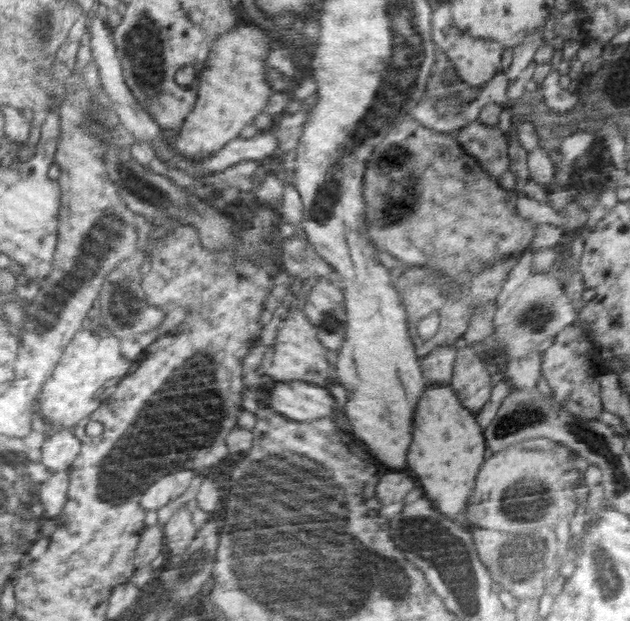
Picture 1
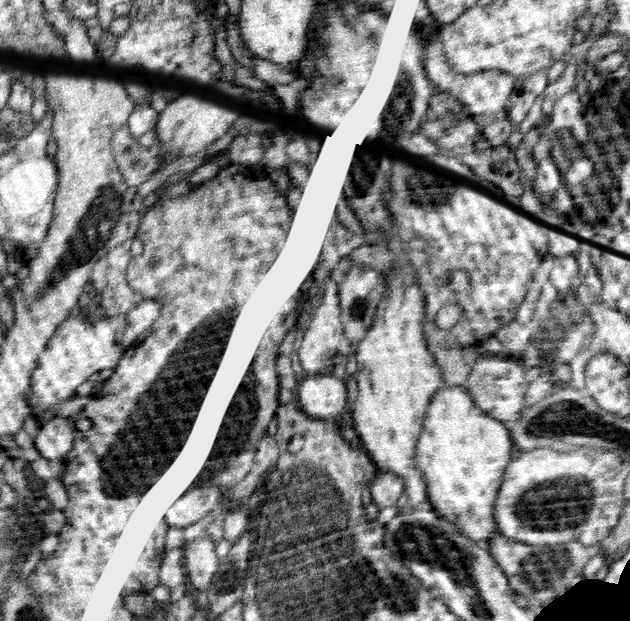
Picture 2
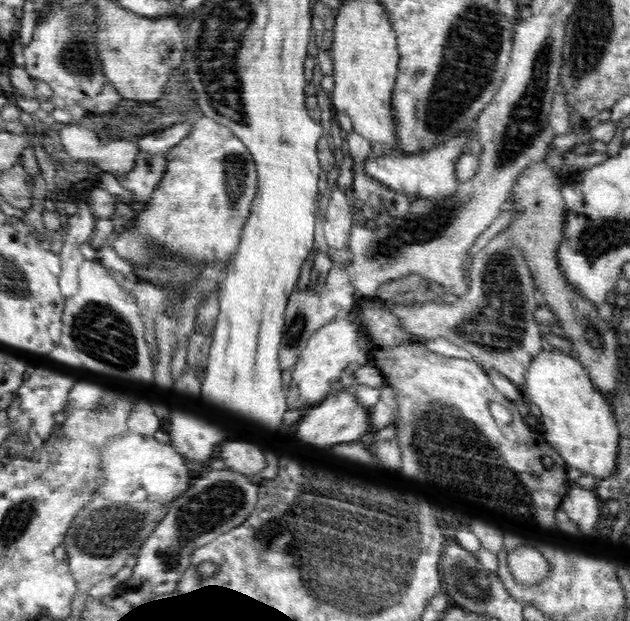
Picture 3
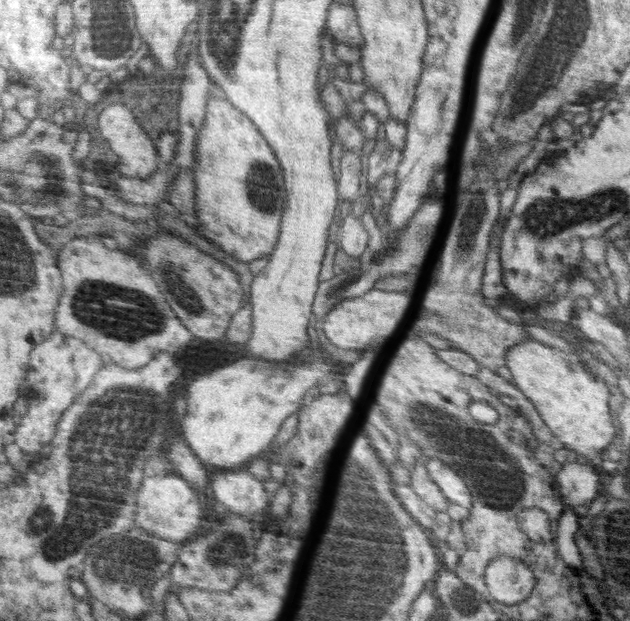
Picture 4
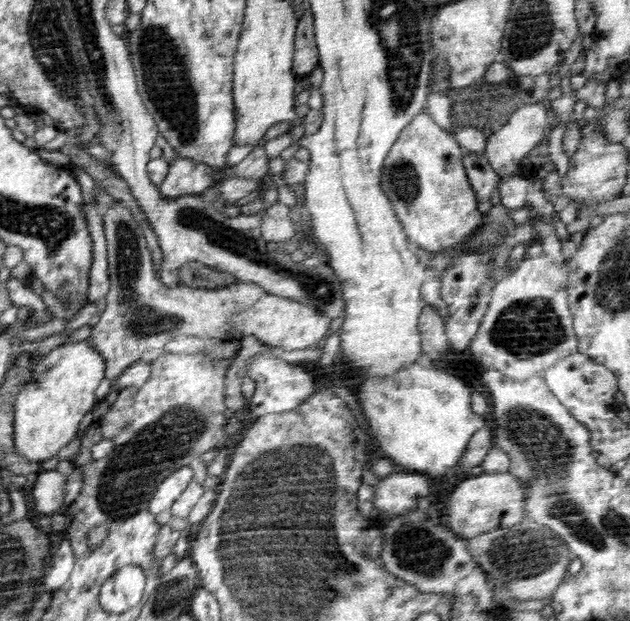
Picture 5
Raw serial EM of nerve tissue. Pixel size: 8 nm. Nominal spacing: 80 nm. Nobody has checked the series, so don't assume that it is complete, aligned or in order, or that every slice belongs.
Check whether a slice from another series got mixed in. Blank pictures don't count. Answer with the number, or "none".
none

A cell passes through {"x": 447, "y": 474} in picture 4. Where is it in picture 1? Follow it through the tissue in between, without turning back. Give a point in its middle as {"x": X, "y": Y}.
{"x": 170, "y": 488}

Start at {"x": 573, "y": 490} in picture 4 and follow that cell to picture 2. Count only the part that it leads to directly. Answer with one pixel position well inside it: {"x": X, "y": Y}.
{"x": 53, "y": 440}

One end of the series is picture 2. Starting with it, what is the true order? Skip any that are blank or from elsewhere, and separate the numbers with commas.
2, 1, 3, 5, 4

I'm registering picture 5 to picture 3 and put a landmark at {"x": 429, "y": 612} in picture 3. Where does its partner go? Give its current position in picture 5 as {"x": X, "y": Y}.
{"x": 211, "y": 613}

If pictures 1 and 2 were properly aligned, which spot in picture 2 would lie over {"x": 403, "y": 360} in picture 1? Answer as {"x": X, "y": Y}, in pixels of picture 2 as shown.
{"x": 416, "y": 346}

